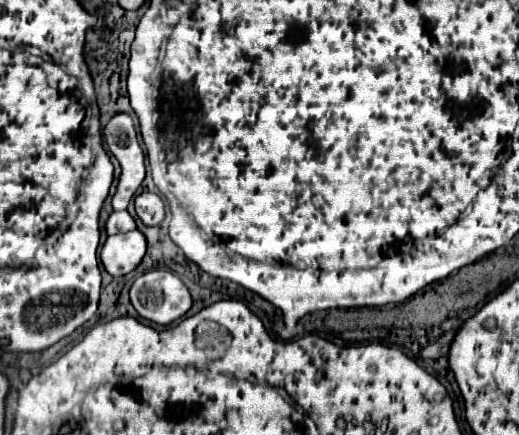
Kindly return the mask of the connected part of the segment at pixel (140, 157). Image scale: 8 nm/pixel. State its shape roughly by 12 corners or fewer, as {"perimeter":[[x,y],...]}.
{"perimeter":[[130,115],[104,127],[104,141],[122,167],[112,199],[128,207],[144,181],[144,151]]}

